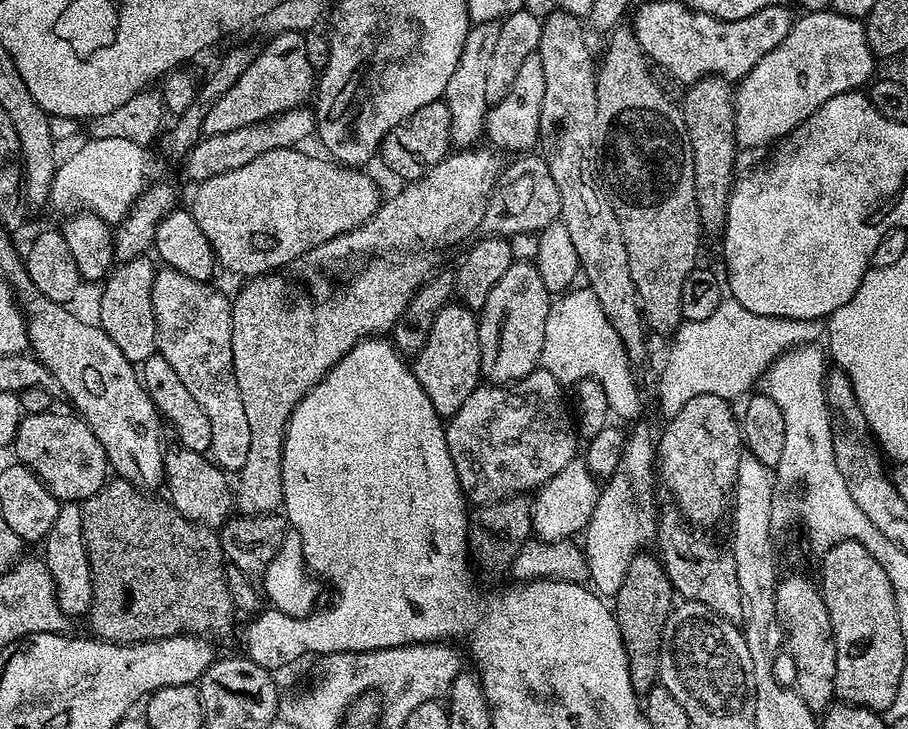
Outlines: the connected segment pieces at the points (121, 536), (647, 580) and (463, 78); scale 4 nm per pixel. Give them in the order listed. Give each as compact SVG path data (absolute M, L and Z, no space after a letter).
M112 478L104 485L102 491L80 504L82 534L84 535L84 545L88 551L88 565L92 579L92 604L88 607L86 617L86 623L92 627L91 635L97 640L103 640L110 644L149 644L151 640L169 640L172 636L213 638L212 636L222 635L231 626L232 615L237 615L238 609L232 602L232 595L224 577L226 557L220 545L219 535L211 528L202 528L199 524L191 524L185 516L178 514L178 510L173 508L167 499L147 500L144 496L147 495L130 482Z
M644 550L637 551L628 568L623 570L620 589L614 597L614 615L626 650L630 686L640 698L657 687L660 679L660 643L664 637L664 623L674 607L674 589L664 573L664 565L653 553L652 556Z
M496 22L469 27L468 37L462 46L462 58L458 58L458 66L454 66L450 82L446 82L442 99L450 112L450 134L452 144L457 149L471 149L477 143L475 140L484 136L484 117L490 107L486 98L486 73L492 51L498 43L499 29L499 23Z

